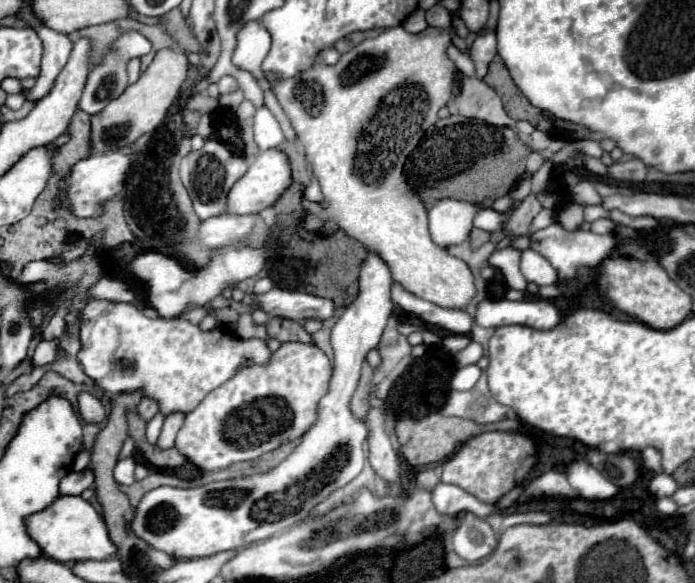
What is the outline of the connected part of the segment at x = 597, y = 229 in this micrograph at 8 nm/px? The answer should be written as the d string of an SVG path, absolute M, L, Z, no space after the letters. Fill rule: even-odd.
M605 218L605 220L595 220L595 222L589 226L589 230L595 232L595 234L611 234L611 232L615 230L615 224L613 224L609 218Z

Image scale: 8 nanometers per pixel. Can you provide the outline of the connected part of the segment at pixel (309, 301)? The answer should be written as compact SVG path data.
M265 292L265 294L253 294L255 302L261 310L265 310L269 316L281 316L289 320L301 320L301 318L315 318L315 320L327 320L333 316L335 306L327 298L311 296L305 292Z

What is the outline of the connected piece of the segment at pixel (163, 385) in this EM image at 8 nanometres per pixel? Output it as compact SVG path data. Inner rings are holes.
M95 298L85 304L81 310L81 324L79 324L79 338L81 350L77 352L77 362L81 364L83 372L95 380L95 384L109 394L143 390L145 396L159 402L159 410L167 416L171 412L191 412L211 390L227 382L239 366L245 364L267 364L271 358L271 350L267 348L265 340L241 340L233 332L225 328L213 328L209 332L201 332L197 324L187 320L171 318L171 320L153 320L147 318L135 304L131 302L113 302Z

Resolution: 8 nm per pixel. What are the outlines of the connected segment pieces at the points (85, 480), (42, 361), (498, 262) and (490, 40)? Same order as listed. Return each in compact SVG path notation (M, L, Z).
M83 470L83 472L69 472L61 482L59 482L59 494L61 496L77 496L83 490L93 486L93 472Z
M41 340L33 352L33 366L47 366L57 358L57 340Z
M515 248L497 250L489 258L489 266L495 270L501 270L505 280L507 280L507 286L513 290L525 290L527 288L527 280L523 278L523 274L519 270L519 258L521 258L521 252Z
M485 32L479 34L473 48L471 48L471 60L475 62L477 68L477 76L485 76L487 74L487 66L493 60L493 56L497 54L497 40L495 40L495 32Z

